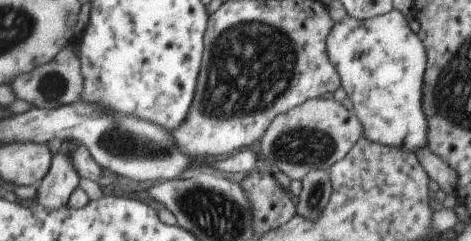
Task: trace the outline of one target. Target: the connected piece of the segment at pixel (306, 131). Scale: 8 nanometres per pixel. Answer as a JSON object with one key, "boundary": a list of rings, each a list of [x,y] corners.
{"boundary":[[[309,99],[306,103],[301,103],[292,110],[278,115],[272,122],[269,122],[269,129],[265,134],[262,134],[260,144],[260,153],[263,158],[278,169],[278,172],[284,173],[288,179],[300,179],[308,173],[308,171],[329,171],[330,166],[336,163],[339,159],[345,157],[350,150],[353,149],[354,143],[358,139],[364,139],[365,128],[358,120],[354,113],[354,109],[343,107],[338,99]]]}

